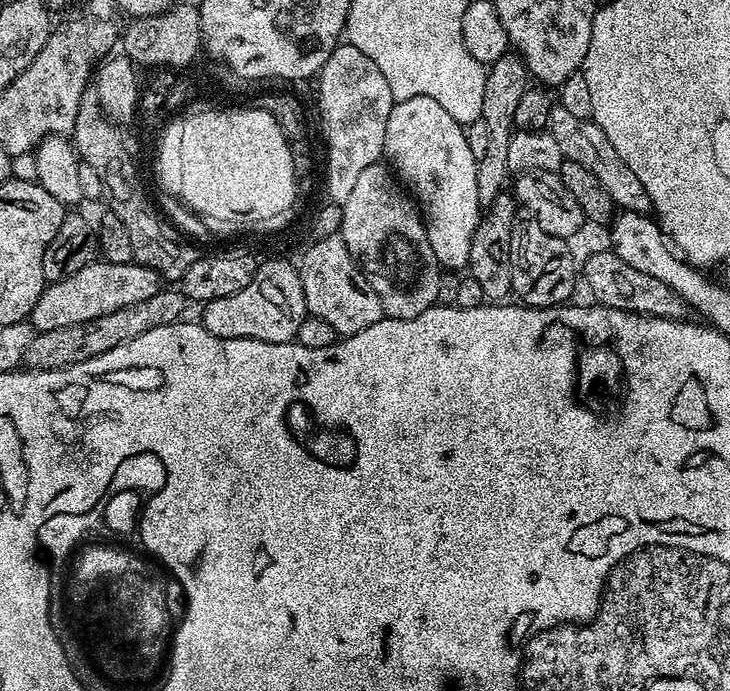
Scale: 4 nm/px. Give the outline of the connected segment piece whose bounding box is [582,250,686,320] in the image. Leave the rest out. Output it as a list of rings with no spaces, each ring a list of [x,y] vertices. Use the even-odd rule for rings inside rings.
[[[610,250],[596,252],[582,264],[582,284],[592,291],[591,299],[606,308],[617,308],[627,312],[640,312],[644,316],[657,316],[667,320],[678,320],[685,315],[686,305],[666,282],[658,282],[651,274],[642,274],[642,270],[634,270],[627,262],[622,262],[618,254]]]

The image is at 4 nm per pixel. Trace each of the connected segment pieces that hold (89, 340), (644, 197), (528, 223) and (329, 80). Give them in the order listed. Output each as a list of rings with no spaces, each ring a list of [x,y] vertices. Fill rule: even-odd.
[[[161,290],[154,298],[146,298],[146,302],[138,302],[134,306],[122,306],[122,310],[114,310],[114,314],[106,314],[102,318],[94,318],[78,326],[62,326],[62,330],[46,330],[37,332],[34,342],[30,342],[28,359],[29,369],[58,370],[66,366],[74,366],[78,362],[86,362],[86,358],[94,358],[98,354],[106,354],[106,350],[114,350],[114,346],[130,342],[130,338],[138,338],[138,334],[146,334],[146,330],[154,330],[158,326],[175,324],[184,312],[186,297],[179,290]]]
[[[556,106],[553,107],[550,117],[550,131],[558,142],[564,159],[578,162],[578,166],[590,170],[590,174],[594,174],[594,178],[598,178],[602,190],[606,190],[606,194],[610,194],[613,205],[617,209],[643,214],[652,212],[652,203],[642,182],[638,182],[634,170],[630,170],[630,166],[626,166],[622,162],[622,158],[618,158],[618,150],[614,150],[614,146],[610,146],[610,138],[606,138],[606,134],[602,134],[602,130],[596,123],[592,120],[578,118],[575,114],[569,114],[564,108]]]
[[[517,215],[510,230],[512,296],[529,308],[555,308],[571,301],[576,284],[578,288],[578,260],[576,264],[570,245],[568,240],[546,234],[532,216]]]
[[[347,42],[337,44],[330,58],[326,58],[318,73],[319,80],[316,100],[320,103],[320,124],[324,127],[324,144],[328,147],[324,188],[329,201],[344,205],[362,170],[384,156],[386,122],[390,122],[394,101],[390,82],[386,82],[382,70],[378,70],[358,46]]]

